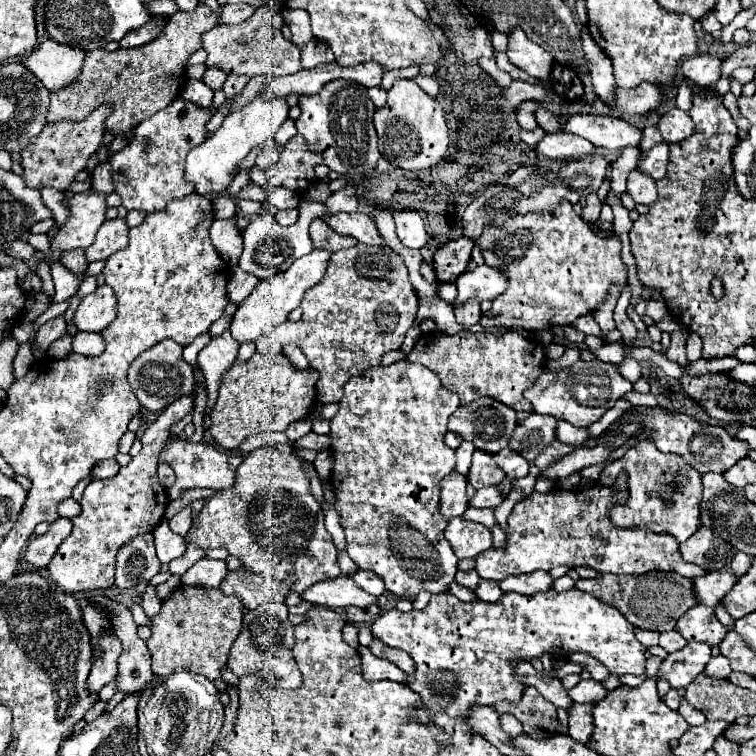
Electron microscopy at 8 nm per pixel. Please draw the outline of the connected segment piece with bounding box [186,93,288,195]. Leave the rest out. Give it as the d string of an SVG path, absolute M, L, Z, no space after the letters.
M262 93L246 107L236 113L230 113L220 129L212 133L202 145L192 149L186 159L186 179L194 185L198 195L220 195L232 183L236 169L250 153L252 147L260 145L268 137L274 137L280 125L288 117L288 103L284 99L262 99Z

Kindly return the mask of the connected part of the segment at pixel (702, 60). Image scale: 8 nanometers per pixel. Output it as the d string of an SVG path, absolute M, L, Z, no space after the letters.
M696 55L682 63L680 71L686 79L692 79L698 85L712 85L720 77L720 59L712 55Z

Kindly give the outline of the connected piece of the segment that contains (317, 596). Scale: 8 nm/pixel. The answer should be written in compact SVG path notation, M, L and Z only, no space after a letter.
M340 575L336 579L326 579L310 585L302 593L304 601L310 601L314 605L324 605L330 609L346 609L350 605L356 607L370 607L378 603L378 597L366 593L362 587L358 587L350 577Z

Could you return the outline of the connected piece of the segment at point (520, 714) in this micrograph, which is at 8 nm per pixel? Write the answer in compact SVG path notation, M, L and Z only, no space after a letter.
M526 687L518 703L502 701L496 703L492 709L498 713L514 715L524 725L524 731L528 735L554 735L554 731L550 731L550 719L556 719L556 707L548 699L544 699L534 687Z

